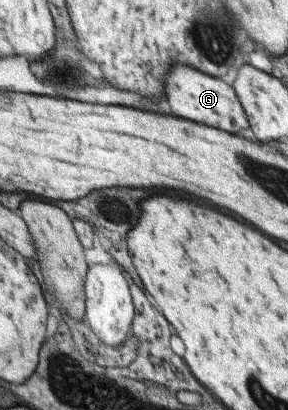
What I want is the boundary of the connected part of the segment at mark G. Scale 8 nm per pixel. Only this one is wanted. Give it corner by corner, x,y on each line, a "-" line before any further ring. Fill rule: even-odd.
174,65
176,69
170,69
170,89
166,89
166,101
174,115
186,117
190,121
198,121
202,125
210,125
214,129
224,129
228,133
236,133
244,127
248,127
244,111
240,109
240,103
233,86
225,79
212,77
200,73
192,66

